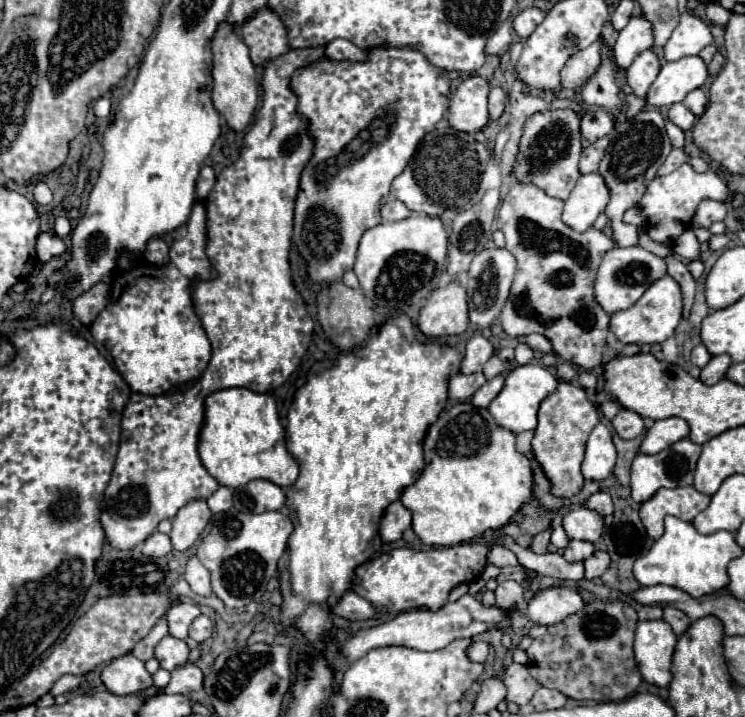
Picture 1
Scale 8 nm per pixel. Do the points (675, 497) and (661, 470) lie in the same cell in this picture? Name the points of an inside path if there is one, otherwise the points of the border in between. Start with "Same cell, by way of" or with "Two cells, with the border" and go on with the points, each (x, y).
Two cells, with the border (640, 505), (646, 502), (646, 500), (650, 500), (660, 488), (677, 488), (693, 485)

